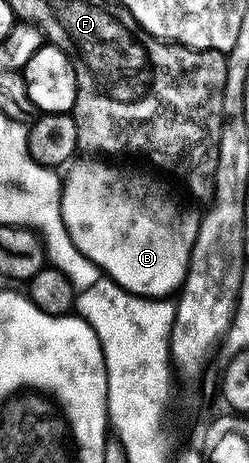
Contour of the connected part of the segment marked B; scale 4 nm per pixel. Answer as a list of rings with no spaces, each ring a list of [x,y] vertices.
[[[101,158],[85,159],[89,160],[78,159],[68,169],[70,172],[64,173],[61,186],[61,213],[67,226],[67,234],[71,234],[71,242],[75,242],[81,253],[96,268],[100,268],[108,279],[132,296],[172,297],[180,289],[188,272],[192,247],[195,246],[195,238],[199,234],[198,213],[180,208],[159,181],[152,180],[141,172],[116,168],[113,165],[116,163],[106,162]]]

